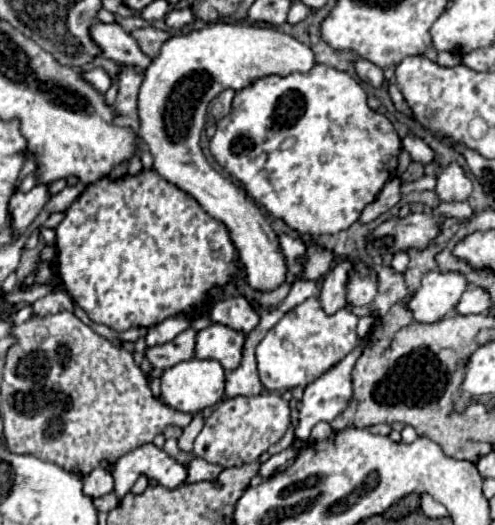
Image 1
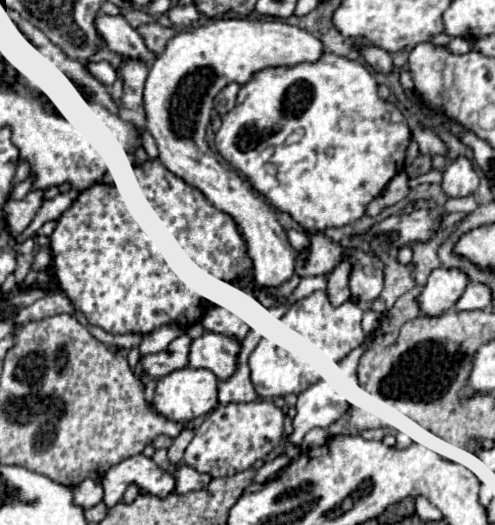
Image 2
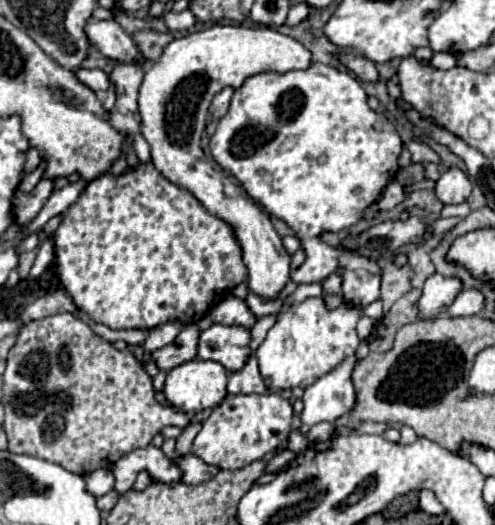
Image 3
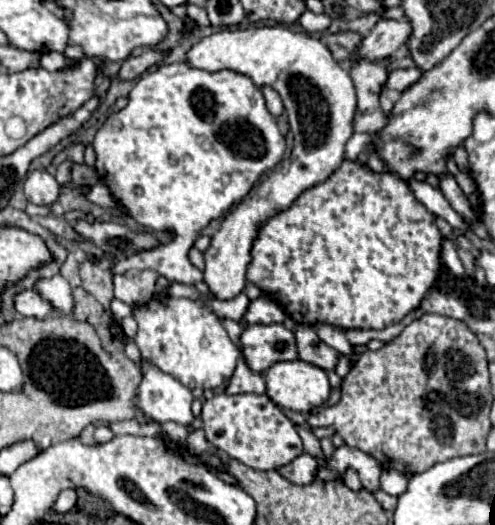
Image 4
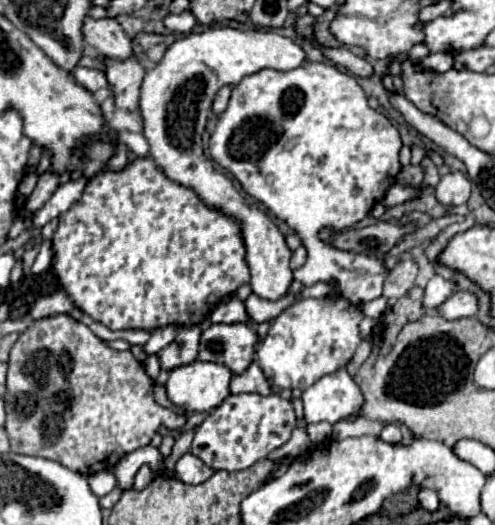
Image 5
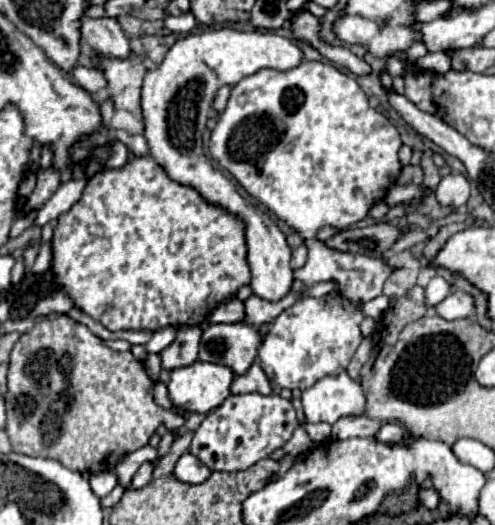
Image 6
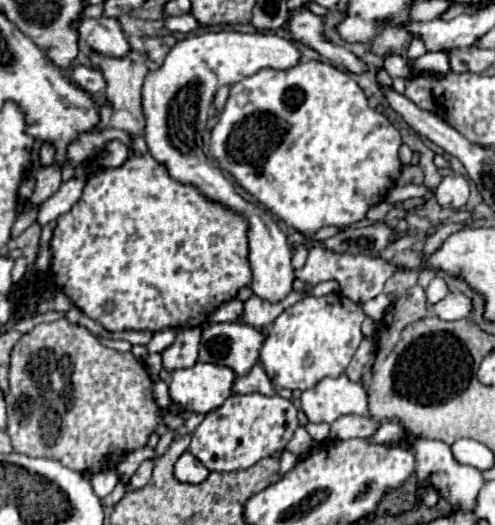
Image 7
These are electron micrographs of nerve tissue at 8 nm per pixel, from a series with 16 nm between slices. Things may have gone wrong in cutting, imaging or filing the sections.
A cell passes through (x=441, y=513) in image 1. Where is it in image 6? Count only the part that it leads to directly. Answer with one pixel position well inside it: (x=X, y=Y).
(x=428, y=498)

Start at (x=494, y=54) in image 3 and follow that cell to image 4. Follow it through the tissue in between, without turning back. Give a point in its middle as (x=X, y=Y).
(x=13, y=60)

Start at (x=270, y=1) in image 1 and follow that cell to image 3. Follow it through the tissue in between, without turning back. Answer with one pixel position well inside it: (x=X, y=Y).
(x=271, y=10)

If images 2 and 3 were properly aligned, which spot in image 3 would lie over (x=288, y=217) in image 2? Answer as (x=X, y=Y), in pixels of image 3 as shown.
(x=282, y=223)

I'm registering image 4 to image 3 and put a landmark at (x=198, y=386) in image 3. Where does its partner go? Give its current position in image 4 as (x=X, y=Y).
(x=296, y=386)

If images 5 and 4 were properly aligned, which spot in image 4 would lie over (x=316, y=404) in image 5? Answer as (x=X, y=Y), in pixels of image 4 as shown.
(x=178, y=404)

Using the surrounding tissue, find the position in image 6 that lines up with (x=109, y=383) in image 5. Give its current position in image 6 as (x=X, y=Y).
(x=109, y=383)

